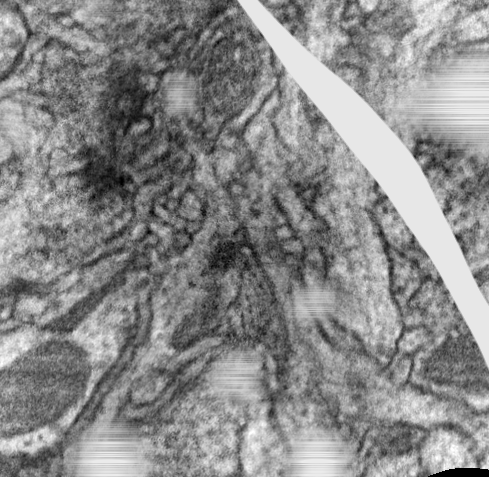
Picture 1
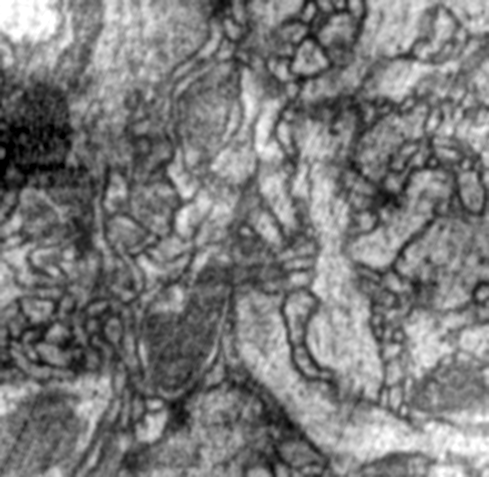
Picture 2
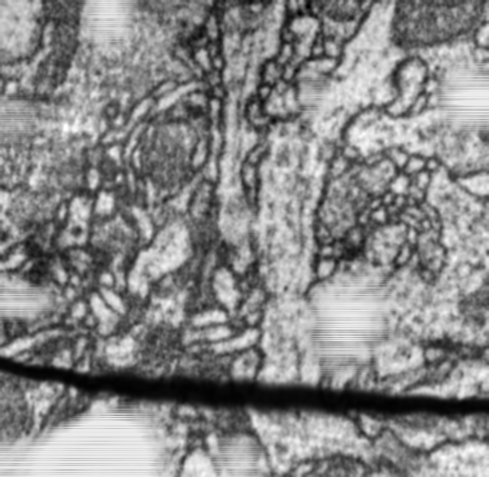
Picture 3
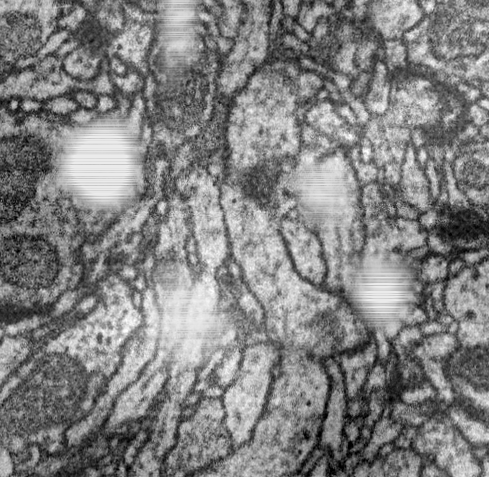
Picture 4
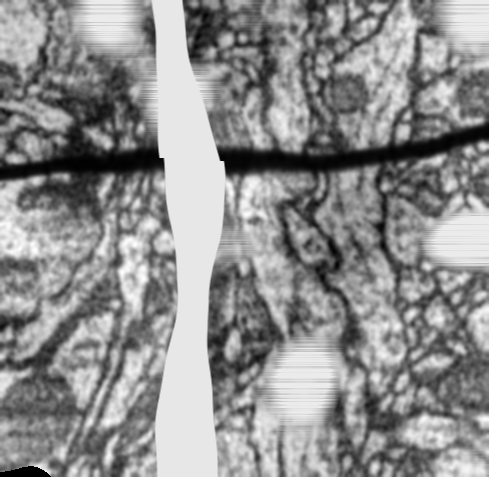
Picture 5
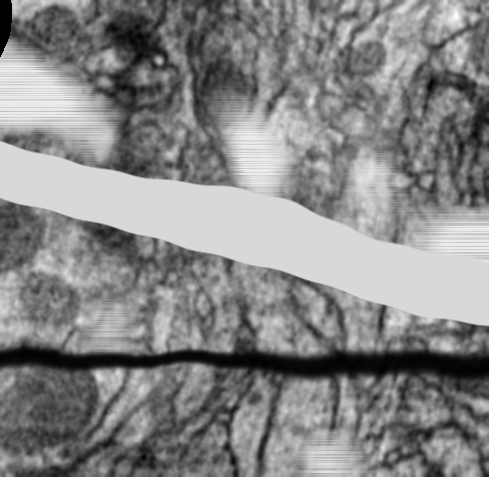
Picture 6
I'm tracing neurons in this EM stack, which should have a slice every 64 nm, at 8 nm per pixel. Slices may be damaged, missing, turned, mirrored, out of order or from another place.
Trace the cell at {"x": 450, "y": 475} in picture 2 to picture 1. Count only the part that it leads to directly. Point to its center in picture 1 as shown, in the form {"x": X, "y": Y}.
{"x": 445, "y": 454}

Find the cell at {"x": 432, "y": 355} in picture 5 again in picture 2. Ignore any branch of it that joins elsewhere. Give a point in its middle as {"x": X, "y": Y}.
{"x": 393, "y": 369}

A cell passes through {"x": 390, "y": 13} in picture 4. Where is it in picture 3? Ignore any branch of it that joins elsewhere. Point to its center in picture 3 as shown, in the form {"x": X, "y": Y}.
{"x": 414, "y": 74}

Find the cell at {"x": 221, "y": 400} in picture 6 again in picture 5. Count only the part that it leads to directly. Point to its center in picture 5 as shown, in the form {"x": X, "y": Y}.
{"x": 243, "y": 378}

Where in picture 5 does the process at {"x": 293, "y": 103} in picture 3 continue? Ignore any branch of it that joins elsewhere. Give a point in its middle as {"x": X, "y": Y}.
{"x": 323, "y": 63}

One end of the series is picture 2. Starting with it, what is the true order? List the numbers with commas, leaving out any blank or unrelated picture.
2, 3, 1, 5, 6, 4

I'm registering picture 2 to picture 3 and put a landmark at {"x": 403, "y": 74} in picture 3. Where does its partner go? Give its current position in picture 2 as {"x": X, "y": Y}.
{"x": 428, "y": 23}

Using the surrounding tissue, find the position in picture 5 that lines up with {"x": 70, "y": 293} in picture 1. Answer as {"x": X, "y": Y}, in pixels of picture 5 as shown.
{"x": 43, "y": 325}

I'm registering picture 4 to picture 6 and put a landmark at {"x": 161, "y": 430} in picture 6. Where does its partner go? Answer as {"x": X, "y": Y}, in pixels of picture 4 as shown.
{"x": 155, "y": 402}

